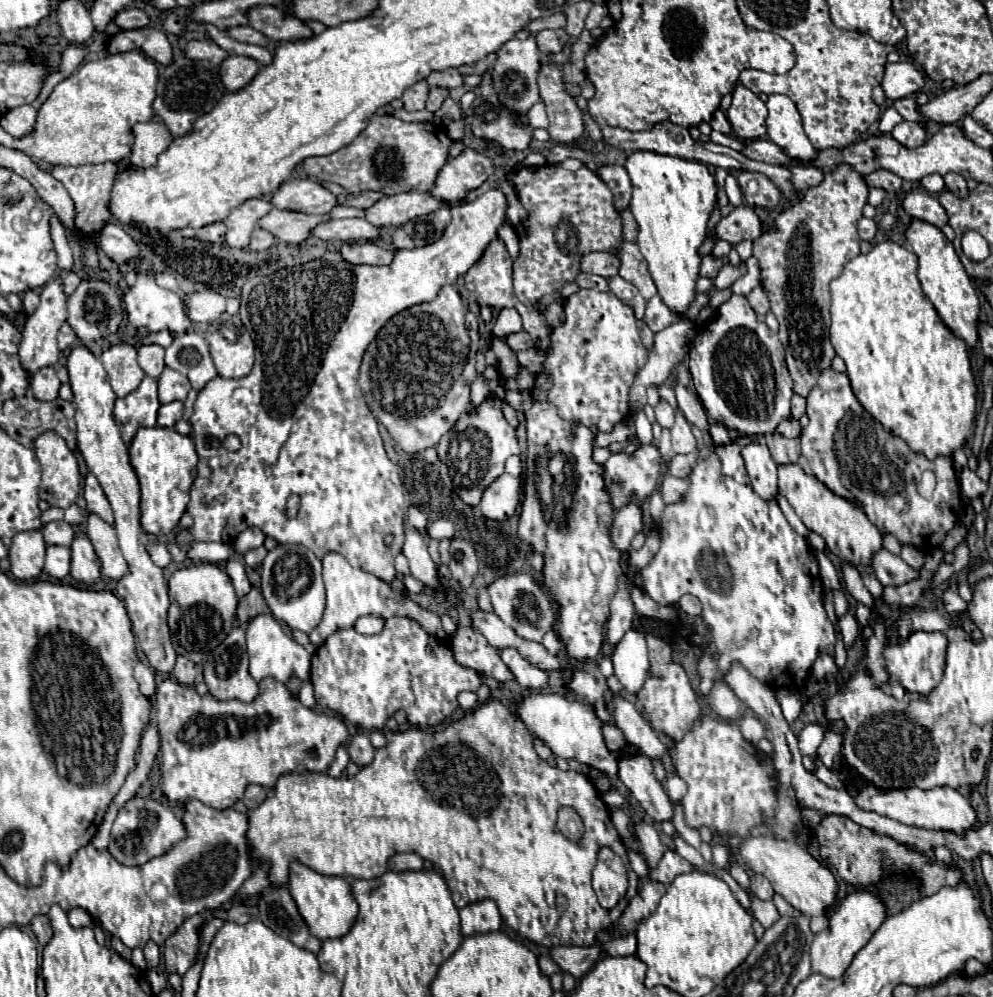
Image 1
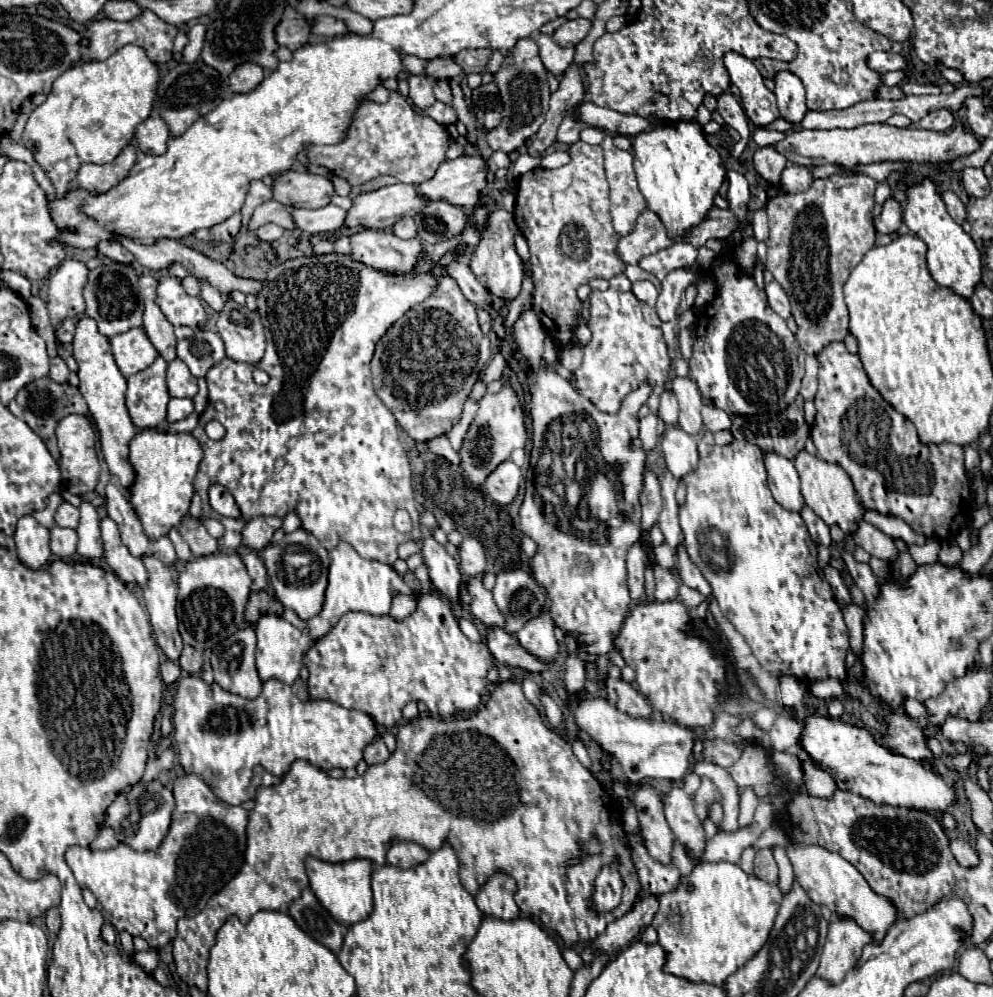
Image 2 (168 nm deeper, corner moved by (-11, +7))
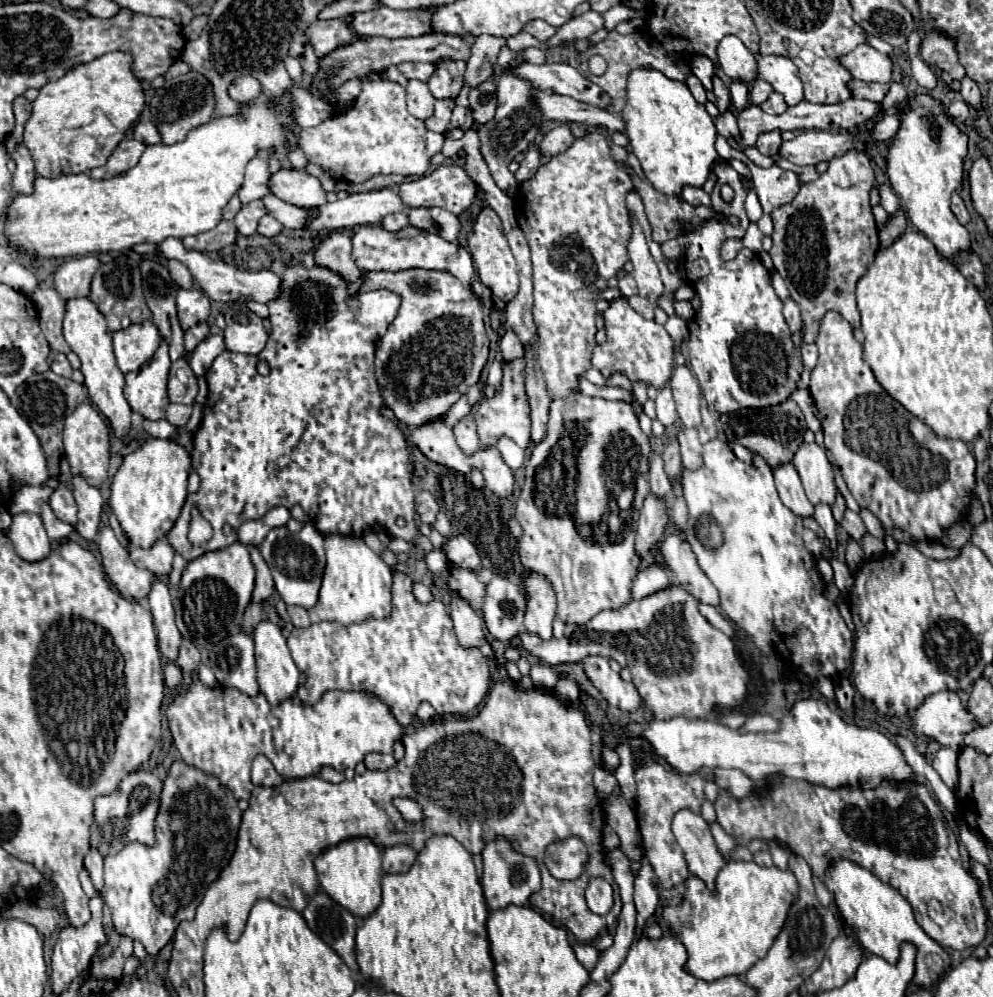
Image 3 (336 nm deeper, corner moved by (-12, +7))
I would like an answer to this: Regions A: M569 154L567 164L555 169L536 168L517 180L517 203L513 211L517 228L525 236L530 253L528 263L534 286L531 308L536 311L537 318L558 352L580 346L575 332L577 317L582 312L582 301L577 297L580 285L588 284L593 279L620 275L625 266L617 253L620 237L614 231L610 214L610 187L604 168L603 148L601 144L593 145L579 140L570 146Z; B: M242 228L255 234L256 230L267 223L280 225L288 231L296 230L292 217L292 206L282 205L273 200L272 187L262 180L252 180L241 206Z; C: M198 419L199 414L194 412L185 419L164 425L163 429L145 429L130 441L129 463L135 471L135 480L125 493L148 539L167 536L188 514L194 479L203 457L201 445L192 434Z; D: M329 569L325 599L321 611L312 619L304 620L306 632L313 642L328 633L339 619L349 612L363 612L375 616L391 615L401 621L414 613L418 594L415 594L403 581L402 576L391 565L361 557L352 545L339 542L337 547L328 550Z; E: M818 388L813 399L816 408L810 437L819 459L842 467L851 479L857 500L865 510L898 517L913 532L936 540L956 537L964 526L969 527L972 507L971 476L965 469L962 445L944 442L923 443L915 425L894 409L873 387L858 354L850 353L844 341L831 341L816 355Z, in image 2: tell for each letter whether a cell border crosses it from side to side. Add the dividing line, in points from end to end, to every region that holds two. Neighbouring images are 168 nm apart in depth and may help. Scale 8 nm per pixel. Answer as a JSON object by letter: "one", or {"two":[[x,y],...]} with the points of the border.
{"A":"one","B":{"two":[[272,200],[259,204],[252,211],[245,229]]},"C":{"two":[[162,429],[168,432],[191,433]]},"D":{"two":[[413,593],[398,593],[392,599],[388,614]]},"E":"one"}

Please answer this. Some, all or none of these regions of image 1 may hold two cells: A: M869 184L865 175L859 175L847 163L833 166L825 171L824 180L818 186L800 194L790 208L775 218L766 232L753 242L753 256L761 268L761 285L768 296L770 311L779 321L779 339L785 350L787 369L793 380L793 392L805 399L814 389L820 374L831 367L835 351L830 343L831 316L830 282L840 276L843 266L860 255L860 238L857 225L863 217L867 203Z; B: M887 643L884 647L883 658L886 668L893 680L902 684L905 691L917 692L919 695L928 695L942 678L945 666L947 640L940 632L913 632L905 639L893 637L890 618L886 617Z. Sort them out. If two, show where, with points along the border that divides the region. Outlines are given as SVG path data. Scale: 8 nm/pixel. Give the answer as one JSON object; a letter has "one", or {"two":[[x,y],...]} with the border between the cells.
{"A":"one","B":"one"}

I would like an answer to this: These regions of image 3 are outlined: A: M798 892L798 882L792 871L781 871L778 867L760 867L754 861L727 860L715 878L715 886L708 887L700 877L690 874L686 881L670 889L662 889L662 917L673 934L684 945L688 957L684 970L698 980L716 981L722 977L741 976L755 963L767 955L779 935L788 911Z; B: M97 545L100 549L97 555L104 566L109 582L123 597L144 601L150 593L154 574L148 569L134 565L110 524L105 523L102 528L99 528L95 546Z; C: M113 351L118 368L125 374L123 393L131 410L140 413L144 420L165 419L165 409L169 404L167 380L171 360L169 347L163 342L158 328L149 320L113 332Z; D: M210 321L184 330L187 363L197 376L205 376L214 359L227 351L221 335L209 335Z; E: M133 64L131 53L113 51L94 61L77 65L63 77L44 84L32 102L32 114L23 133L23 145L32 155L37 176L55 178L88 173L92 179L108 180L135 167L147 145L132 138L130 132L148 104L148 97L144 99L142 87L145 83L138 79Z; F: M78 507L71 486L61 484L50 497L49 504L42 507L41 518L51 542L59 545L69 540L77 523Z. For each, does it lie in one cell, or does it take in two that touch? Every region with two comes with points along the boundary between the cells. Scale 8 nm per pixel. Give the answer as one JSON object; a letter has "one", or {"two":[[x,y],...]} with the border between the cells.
{"A":"one","B":"one","C":{"two":[[162,341],[140,368],[125,374]]},"D":{"two":[[209,335],[204,337],[188,355]]},"E":{"two":[[129,135],[113,150],[104,164],[91,168],[87,172]]},"F":{"two":[[49,503],[51,510],[61,520],[74,526]]}}

